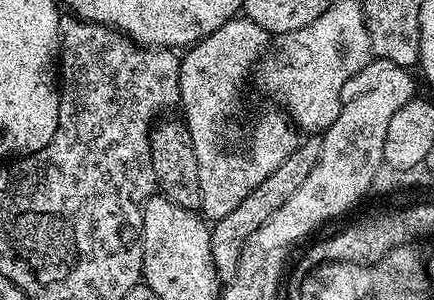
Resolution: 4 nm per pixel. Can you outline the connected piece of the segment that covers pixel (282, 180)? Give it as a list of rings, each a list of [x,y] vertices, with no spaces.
[[[305,137],[297,145],[296,150],[290,152],[286,160],[282,160],[282,165],[274,172],[270,172],[270,176],[266,176],[266,180],[262,180],[262,184],[258,184],[258,188],[254,188],[254,192],[250,192],[250,196],[246,196],[246,200],[242,200],[238,208],[234,208],[234,212],[217,218],[211,223],[210,252],[214,256],[216,274],[221,280],[232,278],[234,272],[238,272],[238,256],[242,256],[242,248],[246,240],[254,236],[254,232],[258,232],[258,228],[262,228],[262,224],[266,224],[266,220],[274,216],[274,212],[278,212],[278,208],[282,208],[282,204],[286,204],[290,196],[294,196],[294,191],[306,181],[306,176],[310,176],[310,171],[318,162],[319,151],[320,138]]]

